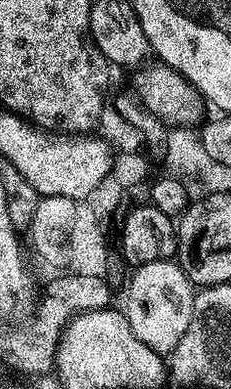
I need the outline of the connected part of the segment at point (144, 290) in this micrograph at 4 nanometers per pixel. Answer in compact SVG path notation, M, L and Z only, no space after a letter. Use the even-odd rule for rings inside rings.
M174 260L138 264L134 271L123 304L128 324L148 348L155 349L162 355L172 354L179 337L186 331L193 316L194 284Z

